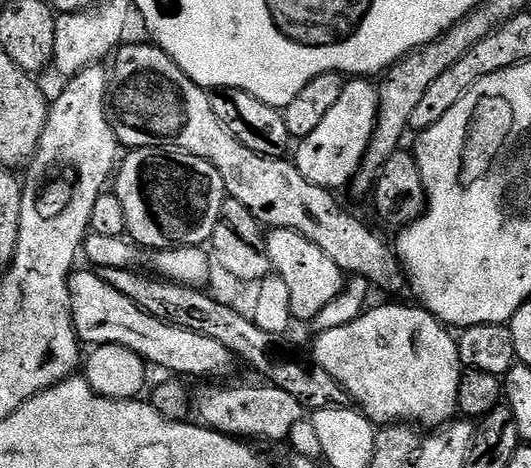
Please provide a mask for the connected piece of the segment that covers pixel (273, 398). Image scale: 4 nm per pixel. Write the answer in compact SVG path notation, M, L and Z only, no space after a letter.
M268 383L249 384L246 388L201 388L192 397L196 419L207 428L228 436L257 440L288 441L295 424L303 419L303 407L285 389Z

